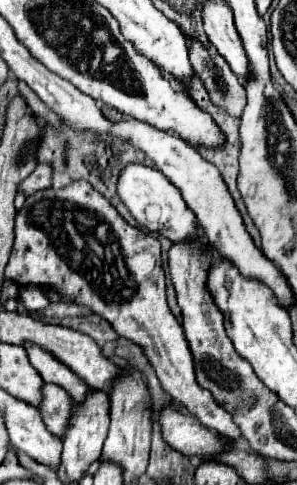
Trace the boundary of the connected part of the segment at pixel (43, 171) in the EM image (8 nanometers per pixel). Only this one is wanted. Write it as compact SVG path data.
M40 164L24 182L20 182L18 192L28 196L28 194L34 194L38 190L46 190L50 186L52 186L52 168L48 164Z

